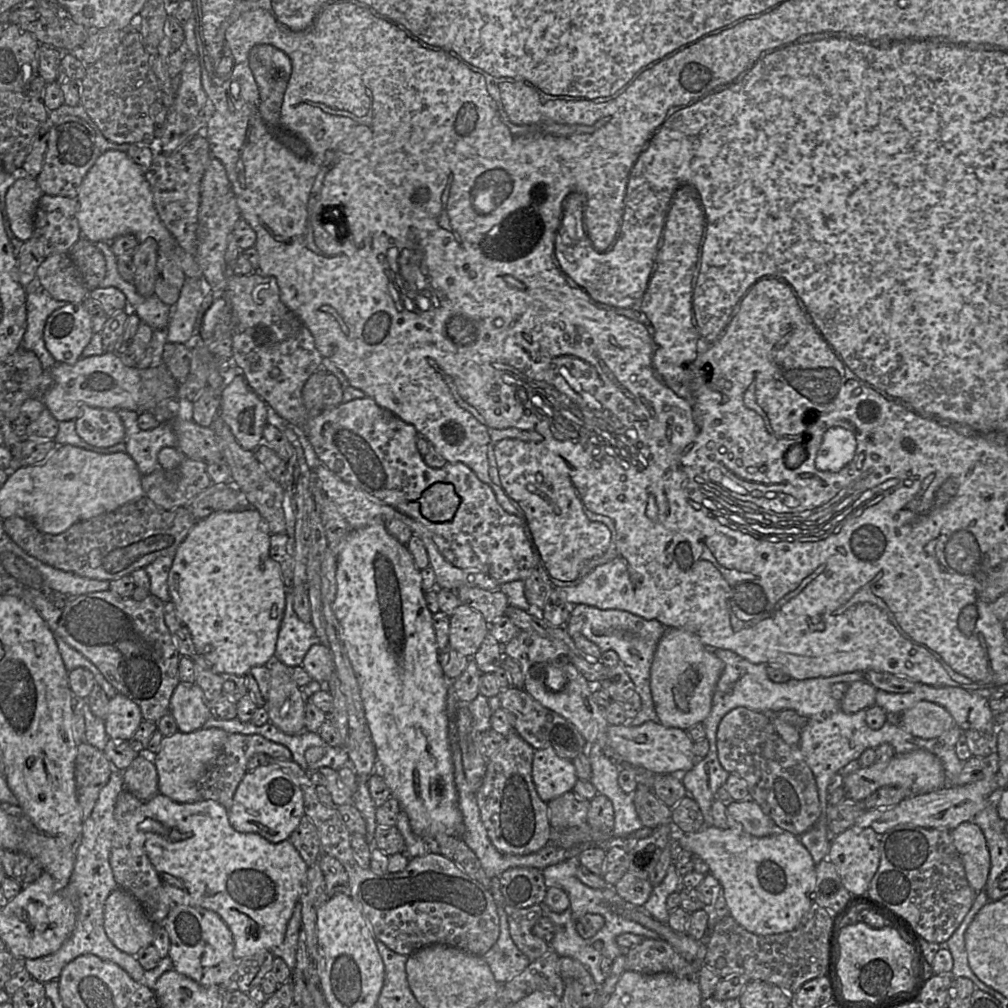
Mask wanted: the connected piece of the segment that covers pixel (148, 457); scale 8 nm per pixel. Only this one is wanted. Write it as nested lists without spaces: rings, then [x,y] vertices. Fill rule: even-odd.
[[[126,409],[116,410],[124,428],[126,453],[135,461],[141,476],[161,469],[157,460],[158,453],[164,447],[178,447],[178,440],[169,421],[160,422],[152,430],[139,428],[139,414]]]

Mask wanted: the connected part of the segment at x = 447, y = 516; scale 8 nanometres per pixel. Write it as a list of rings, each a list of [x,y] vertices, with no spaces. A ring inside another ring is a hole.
[[[434,483],[420,497],[422,515],[435,523],[452,520],[459,504],[460,498],[450,483]]]

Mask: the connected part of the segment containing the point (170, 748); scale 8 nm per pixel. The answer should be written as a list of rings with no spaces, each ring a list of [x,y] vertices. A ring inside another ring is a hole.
[[[202,728],[191,733],[177,731],[171,736],[164,736],[159,745],[159,751],[151,757],[158,774],[158,793],[170,798],[176,803],[194,803],[202,800],[198,791],[199,781],[215,763],[227,737],[228,734],[218,728]]]

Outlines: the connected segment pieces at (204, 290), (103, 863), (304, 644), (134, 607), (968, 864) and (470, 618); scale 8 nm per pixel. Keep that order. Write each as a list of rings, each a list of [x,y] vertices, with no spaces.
[[[186,277],[178,301],[170,306],[168,343],[190,345],[198,312],[208,294],[212,294],[212,290],[204,277]]]
[[[114,769],[109,781],[101,789],[90,816],[83,821],[82,833],[76,845],[76,859],[69,879],[69,895],[74,898],[77,915],[74,929],[69,938],[54,953],[36,959],[26,959],[25,969],[34,980],[42,983],[59,980],[62,969],[75,958],[84,954],[93,954],[103,960],[117,964],[136,982],[154,990],[157,980],[163,973],[173,970],[169,956],[161,958],[156,968],[145,970],[136,956],[124,953],[114,946],[106,935],[104,928],[104,907],[110,893],[118,888],[110,865],[110,852],[113,835],[116,832],[114,808],[118,795],[125,789],[123,771]]]
[[[292,592],[286,594],[284,616],[280,625],[274,660],[288,667],[301,666],[309,648],[320,643],[312,623],[301,621],[293,609]]]
[[[20,584],[8,590],[6,594],[20,598],[34,608],[54,635],[60,636],[86,657],[118,694],[126,696],[140,708],[143,720],[157,723],[165,714],[170,713],[170,699],[180,682],[181,655],[164,621],[165,603],[159,598],[149,594],[143,601],[135,601],[132,597],[121,598],[107,590],[73,597],[63,609],[58,609],[44,592]]]
[[[973,821],[963,822],[950,832],[953,844],[963,862],[967,881],[978,893],[985,887],[990,871],[986,838]]]
[[[460,604],[450,616],[449,645],[467,657],[473,657],[489,638],[490,625],[483,615],[466,604]]]

